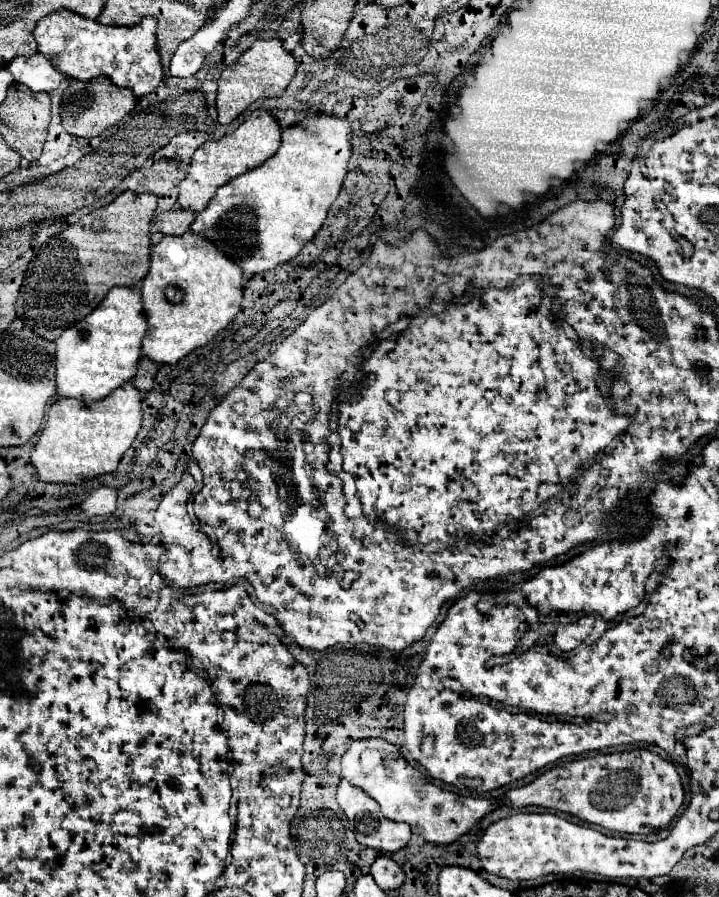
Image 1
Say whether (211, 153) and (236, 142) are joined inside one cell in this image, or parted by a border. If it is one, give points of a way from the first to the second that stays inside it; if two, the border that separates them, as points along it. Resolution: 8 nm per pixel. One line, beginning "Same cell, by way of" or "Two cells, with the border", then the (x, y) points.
Same cell, by way of (222, 146)

